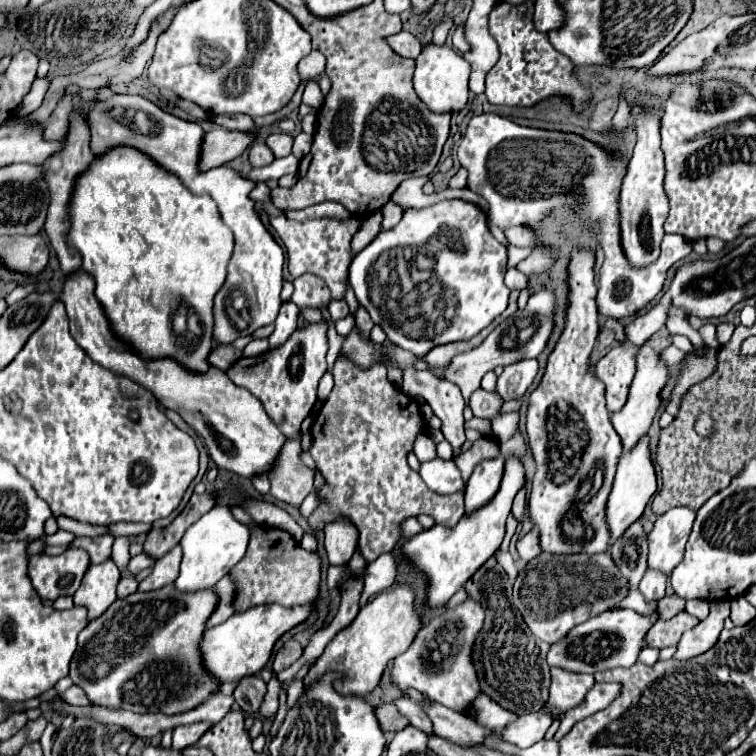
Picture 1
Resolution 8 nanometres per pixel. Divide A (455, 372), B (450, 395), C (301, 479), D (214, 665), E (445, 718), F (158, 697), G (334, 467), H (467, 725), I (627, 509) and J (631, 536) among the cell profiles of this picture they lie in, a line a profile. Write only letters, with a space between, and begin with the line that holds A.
A
B
C
D
E H
F
G
I
J

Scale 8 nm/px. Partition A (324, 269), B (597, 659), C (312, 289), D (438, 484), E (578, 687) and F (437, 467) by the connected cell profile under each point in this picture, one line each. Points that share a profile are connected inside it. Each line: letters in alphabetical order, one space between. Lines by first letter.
A
B
C
D F
E

